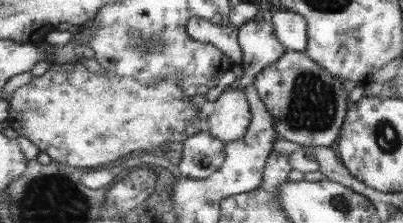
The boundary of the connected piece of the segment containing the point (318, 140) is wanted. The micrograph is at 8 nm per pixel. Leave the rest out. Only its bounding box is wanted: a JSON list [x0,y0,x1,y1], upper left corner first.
[254,49,350,147]

